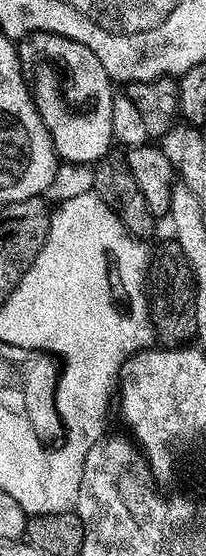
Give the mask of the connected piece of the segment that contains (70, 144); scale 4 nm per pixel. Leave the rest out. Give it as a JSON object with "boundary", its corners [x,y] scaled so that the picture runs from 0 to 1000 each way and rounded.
{"boundary":[[[155,58],[87,74],[83,85],[112,137],[131,142],[150,174],[199,205],[199,219],[218,219],[238,234],[272,282],[335,295],[476,297],[524,279],[515,273],[534,270],[539,259],[563,257],[549,241],[549,176],[568,165],[539,160],[549,146],[510,119],[490,119],[490,104],[471,104],[432,83],[393,83],[393,76],[354,76],[252,58]]]}

